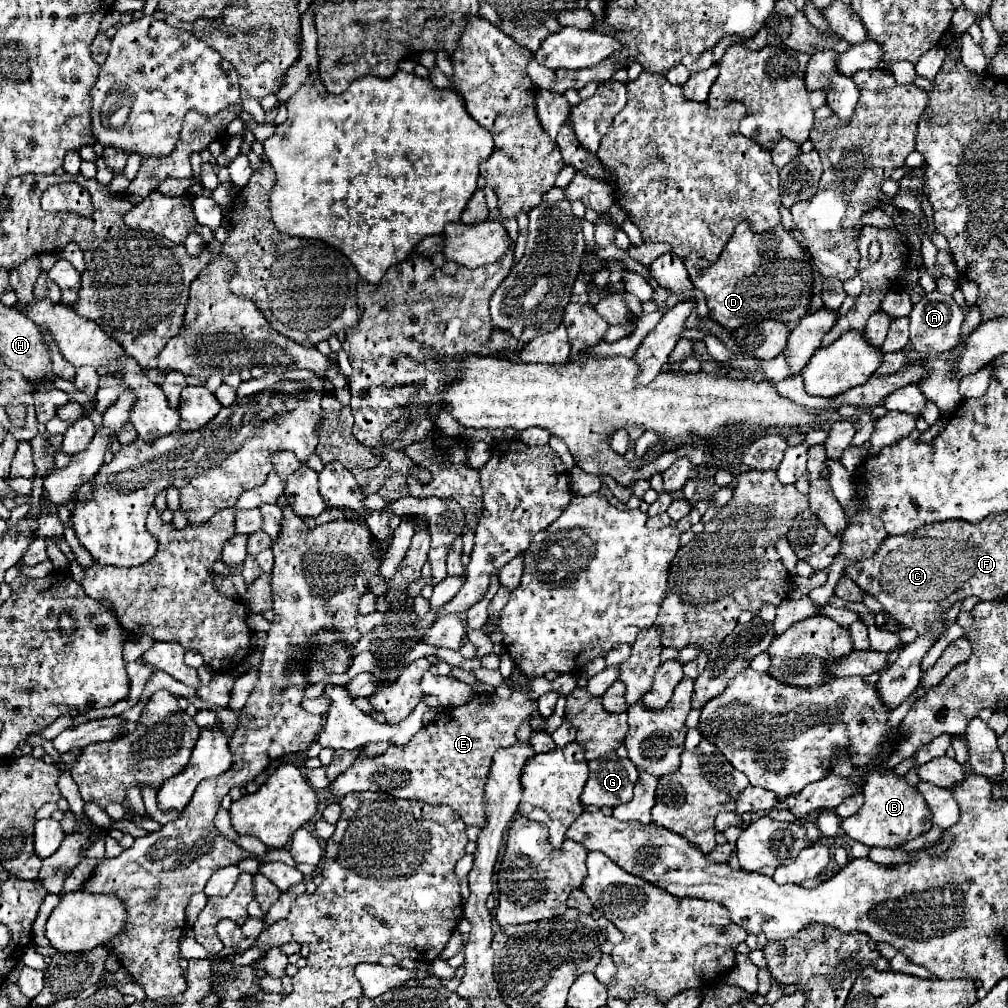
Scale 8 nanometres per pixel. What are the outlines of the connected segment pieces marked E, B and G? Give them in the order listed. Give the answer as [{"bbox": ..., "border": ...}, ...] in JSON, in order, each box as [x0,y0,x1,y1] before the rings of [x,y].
[{"bbox":[329,668,537,828],"border":[[[519,668],[513,670],[511,684],[513,684],[513,692],[505,700],[497,694],[491,694],[491,696],[487,694],[487,696],[477,696],[471,702],[461,704],[457,708],[443,710],[439,714],[439,722],[433,722],[421,728],[411,738],[411,742],[407,742],[405,746],[389,746],[385,754],[381,754],[377,760],[363,760],[361,764],[353,764],[345,774],[341,774],[335,782],[331,782],[329,790],[339,798],[343,798],[349,792],[371,790],[371,792],[385,792],[395,798],[421,800],[425,804],[445,804],[445,806],[451,806],[453,812],[457,812],[467,826],[485,828],[487,814],[483,806],[483,800],[485,800],[483,788],[491,770],[493,754],[499,748],[513,746],[517,742],[517,736],[515,736],[517,728],[521,724],[531,724],[531,718],[537,714],[537,700],[531,700],[529,678]]]},{"bbox":[841,770,931,848],"border":[[[871,770],[863,776],[861,794],[865,798],[863,806],[857,814],[845,818],[841,828],[853,840],[867,844],[867,846],[881,846],[881,848],[897,848],[901,842],[911,840],[923,832],[927,832],[931,824],[931,812],[925,808],[923,796],[917,788],[909,786],[903,776],[895,774],[893,770]]]},{"bbox":[581,756,639,808],"border":[[[603,756],[597,760],[589,762],[589,780],[581,792],[581,804],[583,806],[609,806],[615,808],[619,804],[625,804],[633,798],[633,788],[639,778],[637,768],[633,768],[633,762],[629,758],[619,758],[619,756]]]}]

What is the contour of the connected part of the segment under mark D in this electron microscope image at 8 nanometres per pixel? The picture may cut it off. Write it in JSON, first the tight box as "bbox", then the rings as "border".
{"bbox":[683,222,815,330],"border":[[[741,222],[717,262],[709,264],[705,258],[697,256],[697,252],[691,252],[683,258],[683,264],[693,286],[705,294],[711,320],[733,330],[743,324],[769,318],[781,320],[783,324],[795,324],[809,314],[815,276],[811,258],[805,254],[807,252],[799,246],[791,232],[781,226],[759,234],[751,230],[749,222]]]}

